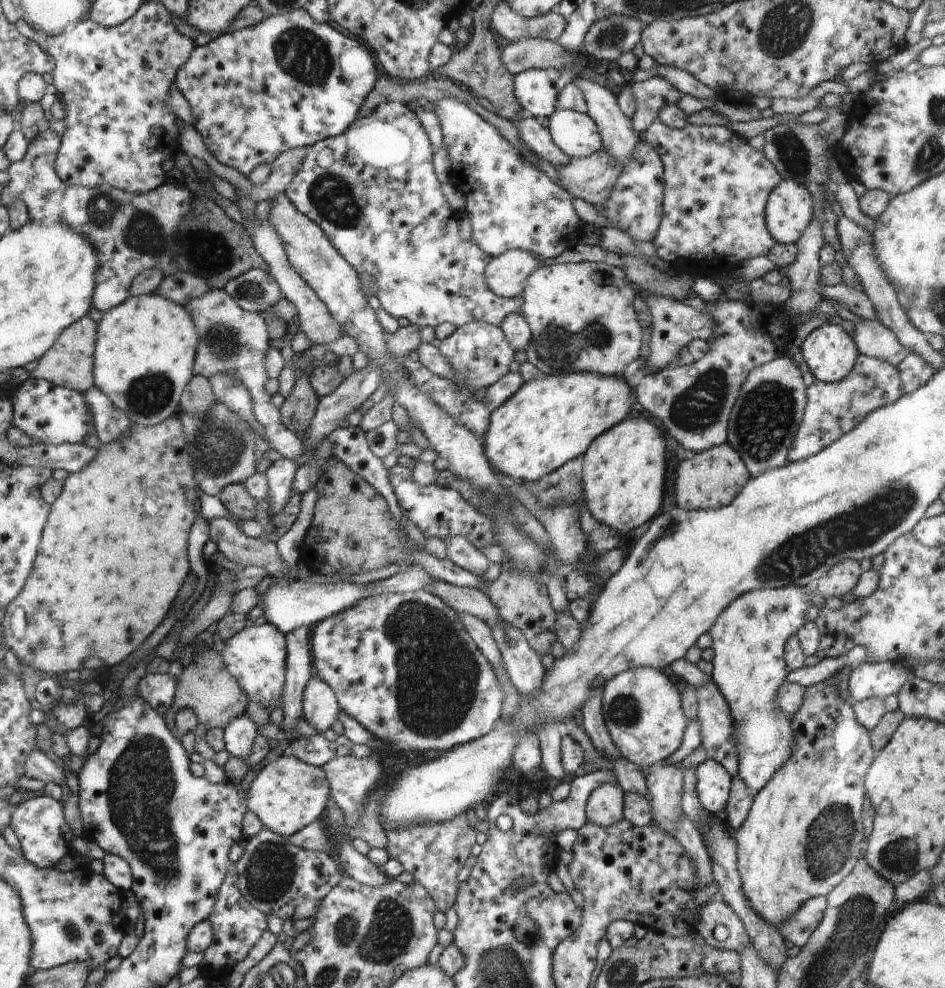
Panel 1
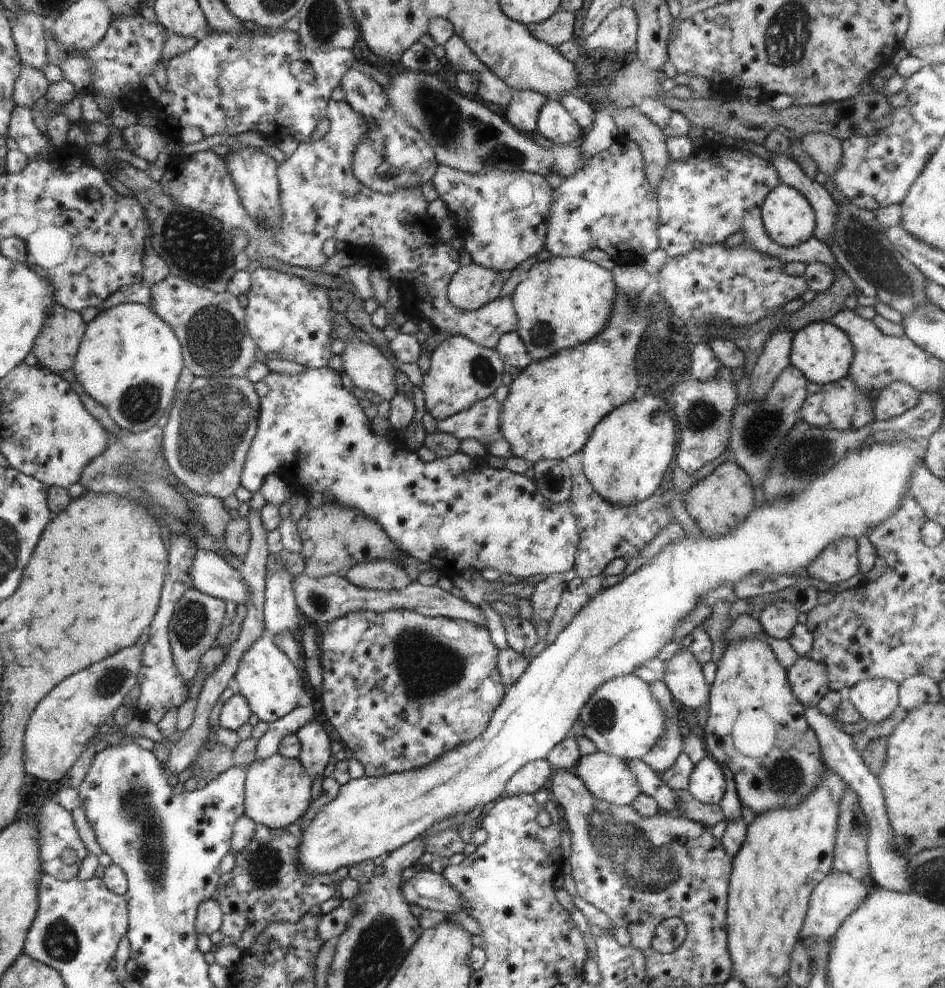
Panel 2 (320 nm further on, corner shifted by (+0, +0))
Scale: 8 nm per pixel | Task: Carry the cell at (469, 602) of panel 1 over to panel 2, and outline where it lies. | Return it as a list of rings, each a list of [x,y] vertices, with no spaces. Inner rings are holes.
[[[390,560],[360,562],[348,570],[346,578],[359,588],[378,591],[404,590],[413,583],[405,568]]]

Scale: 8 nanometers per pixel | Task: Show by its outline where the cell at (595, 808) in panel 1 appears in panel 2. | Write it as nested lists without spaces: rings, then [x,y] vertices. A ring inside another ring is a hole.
[[[604,752],[582,756],[575,774],[592,796],[608,804],[631,805],[641,794],[626,761]]]

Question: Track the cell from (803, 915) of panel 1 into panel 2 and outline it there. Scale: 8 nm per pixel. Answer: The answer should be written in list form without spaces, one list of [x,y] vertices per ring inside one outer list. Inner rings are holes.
[[[830,872],[812,892],[808,902],[808,911],[800,930],[803,941],[808,936],[820,936],[832,939],[838,928],[862,905],[868,897],[868,890],[861,881],[854,879],[850,874]]]

